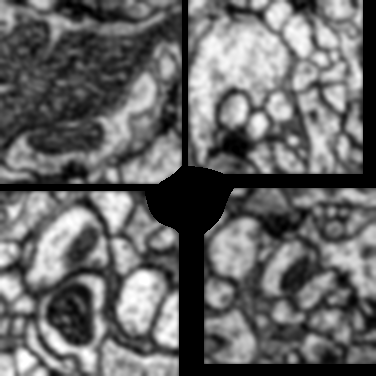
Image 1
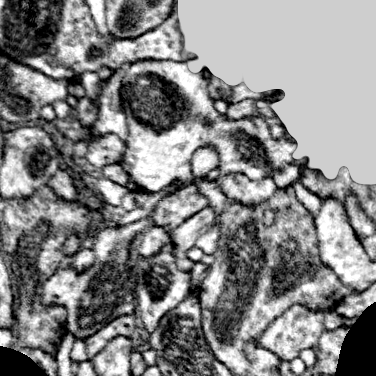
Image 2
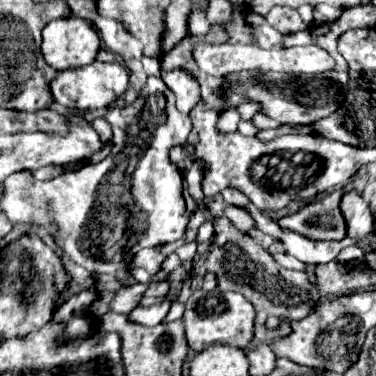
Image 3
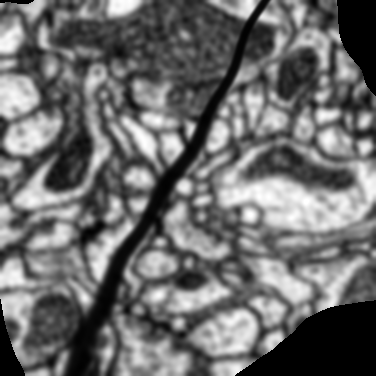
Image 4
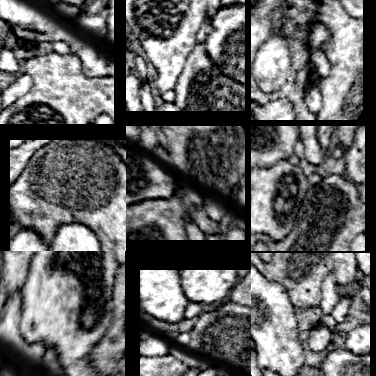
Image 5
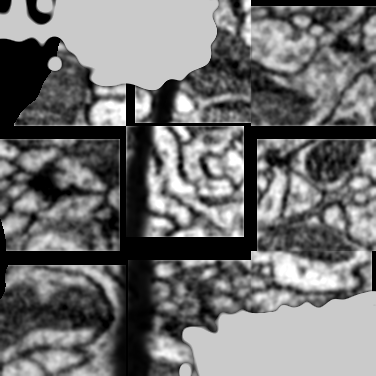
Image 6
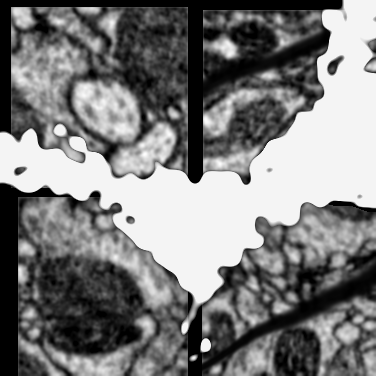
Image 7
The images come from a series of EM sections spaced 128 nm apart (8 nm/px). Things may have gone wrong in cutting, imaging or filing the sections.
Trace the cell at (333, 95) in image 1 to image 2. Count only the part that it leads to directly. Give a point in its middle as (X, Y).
(153, 239)

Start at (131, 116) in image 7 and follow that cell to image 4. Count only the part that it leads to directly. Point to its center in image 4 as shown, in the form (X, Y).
(14, 96)

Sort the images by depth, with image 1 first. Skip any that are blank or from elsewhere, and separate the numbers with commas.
1, 4, 6, 2, 3, 5, 7

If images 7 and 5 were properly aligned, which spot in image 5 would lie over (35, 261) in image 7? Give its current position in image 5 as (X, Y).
(355, 189)

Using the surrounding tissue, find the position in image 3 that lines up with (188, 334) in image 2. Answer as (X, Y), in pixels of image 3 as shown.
(345, 121)

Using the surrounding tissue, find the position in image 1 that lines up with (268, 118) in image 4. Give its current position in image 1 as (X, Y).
(307, 81)

